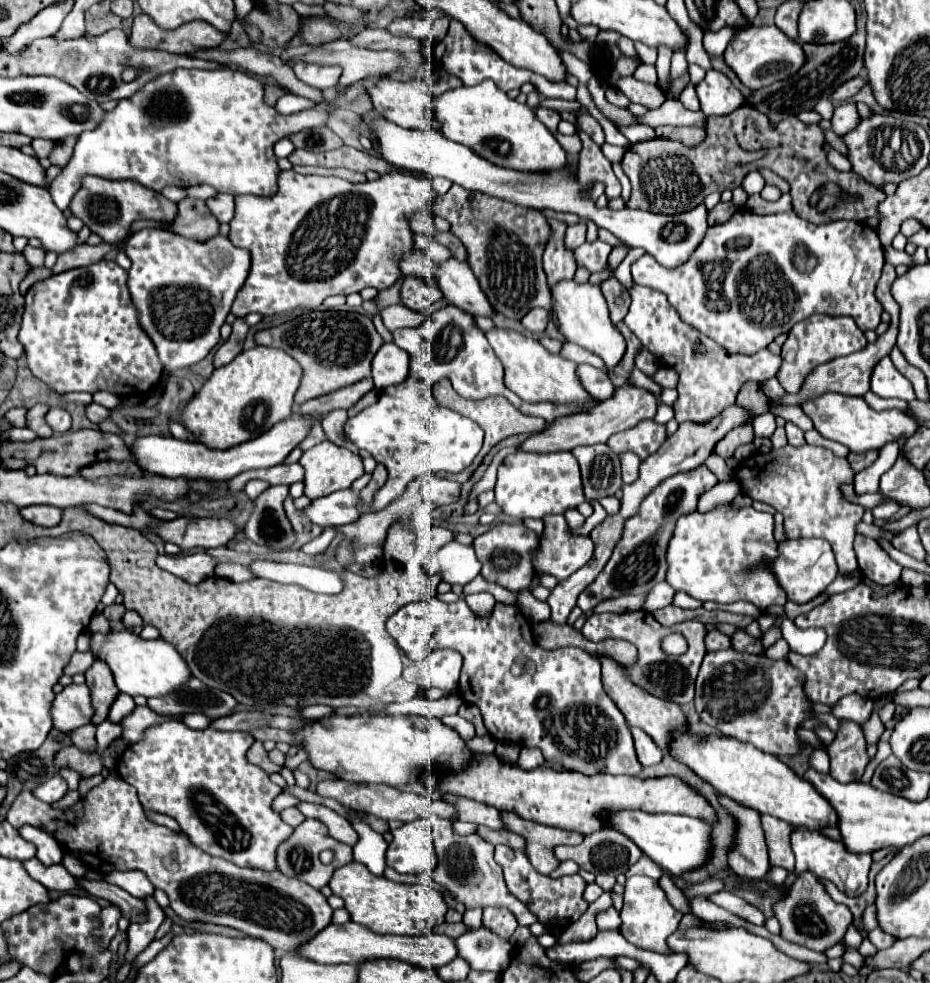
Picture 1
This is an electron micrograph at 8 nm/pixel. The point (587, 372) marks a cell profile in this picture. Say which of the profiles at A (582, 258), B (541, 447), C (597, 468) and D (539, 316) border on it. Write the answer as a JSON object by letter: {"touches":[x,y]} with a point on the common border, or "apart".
{"A":"apart","B":{"touches":[608,397]},"C":"apart","D":"apart"}

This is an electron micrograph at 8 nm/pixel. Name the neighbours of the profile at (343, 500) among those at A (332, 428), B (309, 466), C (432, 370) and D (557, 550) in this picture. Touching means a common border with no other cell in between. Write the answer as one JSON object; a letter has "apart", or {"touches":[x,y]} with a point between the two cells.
{"A":"apart","B":{"touches":[330,493]},"C":{"touches":[356,506]},"D":"apart"}

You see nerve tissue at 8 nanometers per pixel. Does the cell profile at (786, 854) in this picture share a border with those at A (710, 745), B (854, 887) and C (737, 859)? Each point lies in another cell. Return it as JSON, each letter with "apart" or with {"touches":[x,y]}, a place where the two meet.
{"A":{"touches":[779,819]},"B":{"touches":[792,850]},"C":{"touches":[765,841]}}

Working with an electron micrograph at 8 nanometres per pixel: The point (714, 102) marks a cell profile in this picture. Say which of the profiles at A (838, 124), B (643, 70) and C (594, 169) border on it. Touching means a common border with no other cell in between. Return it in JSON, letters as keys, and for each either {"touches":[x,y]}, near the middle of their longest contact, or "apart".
{"A":"apart","B":"apart","C":"apart"}

